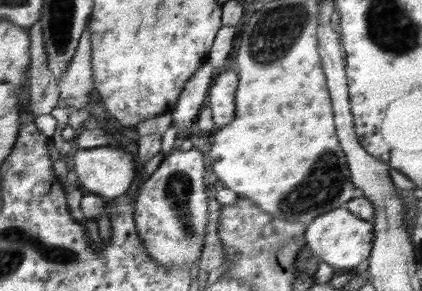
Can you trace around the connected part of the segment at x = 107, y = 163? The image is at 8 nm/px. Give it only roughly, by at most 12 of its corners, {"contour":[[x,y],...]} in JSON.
{"contour":[[104,145],[75,150],[70,169],[92,194],[115,200],[134,179],[134,159]]}

